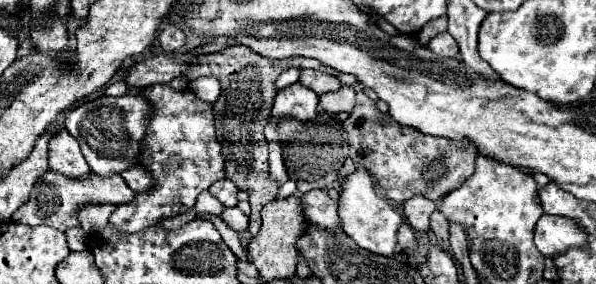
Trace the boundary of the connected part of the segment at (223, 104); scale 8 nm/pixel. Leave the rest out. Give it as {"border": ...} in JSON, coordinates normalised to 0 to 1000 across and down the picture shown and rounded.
{"border":[[[388,158],[357,194],[337,194],[337,208],[324,208],[314,250],[307,250],[310,278],[331,278],[341,264],[364,264],[371,278],[371,342],[361,363],[361,447],[364,482],[371,489],[371,518],[378,539],[378,602],[381,630],[398,644],[401,665],[418,680],[421,757],[418,757],[418,813],[435,820],[438,764],[435,743],[455,701],[461,701],[468,651],[455,637],[448,616],[448,496],[441,475],[441,447],[458,377],[461,349],[461,278],[485,236],[498,243],[535,243],[554,264],[565,264],[554,236],[535,229],[529,208],[445,208],[411,158]]]}

